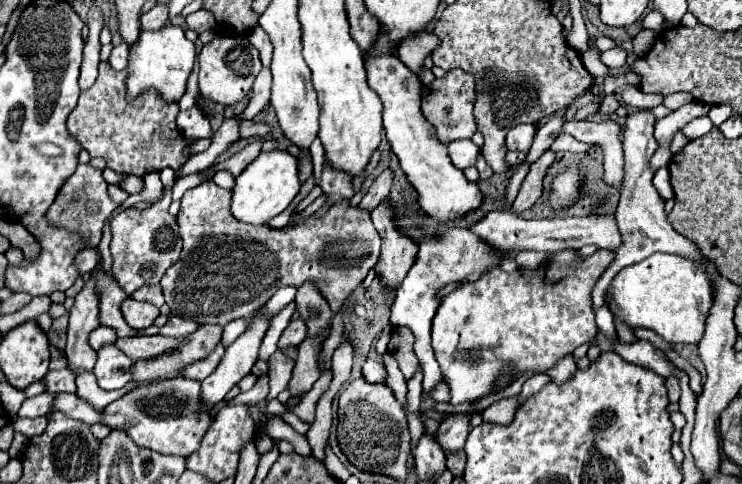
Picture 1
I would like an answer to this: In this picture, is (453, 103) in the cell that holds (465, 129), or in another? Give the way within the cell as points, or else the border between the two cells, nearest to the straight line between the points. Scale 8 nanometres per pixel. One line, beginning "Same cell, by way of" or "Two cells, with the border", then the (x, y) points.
Same cell, by way of (465, 114)

